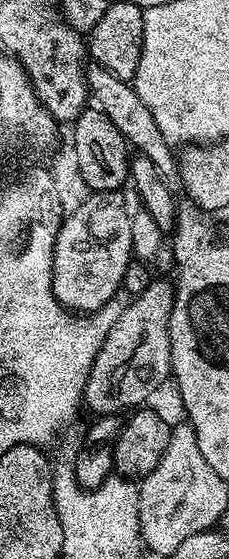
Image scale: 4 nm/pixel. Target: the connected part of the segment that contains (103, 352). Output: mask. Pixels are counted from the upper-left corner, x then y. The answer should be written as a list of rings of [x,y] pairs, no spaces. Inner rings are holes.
[[[151,279],[144,294],[133,297],[121,311],[105,335],[104,342],[93,360],[83,396],[85,407],[91,408],[98,416],[113,416],[145,405],[149,395],[159,391],[165,380],[171,379],[170,371],[170,319],[174,305],[174,284],[171,281]]]

